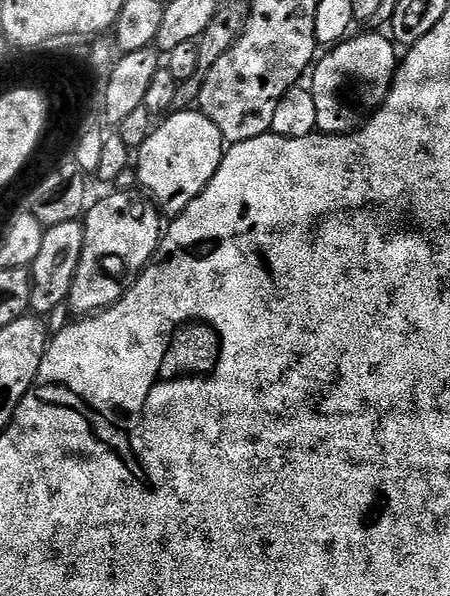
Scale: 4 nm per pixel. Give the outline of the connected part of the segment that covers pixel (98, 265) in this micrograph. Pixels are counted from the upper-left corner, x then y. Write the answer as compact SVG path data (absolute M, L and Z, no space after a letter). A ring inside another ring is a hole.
M138 191L110 192L114 193L95 205L93 202L84 214L84 251L70 288L74 315L93 315L115 305L150 264L162 240L164 217L149 196Z

